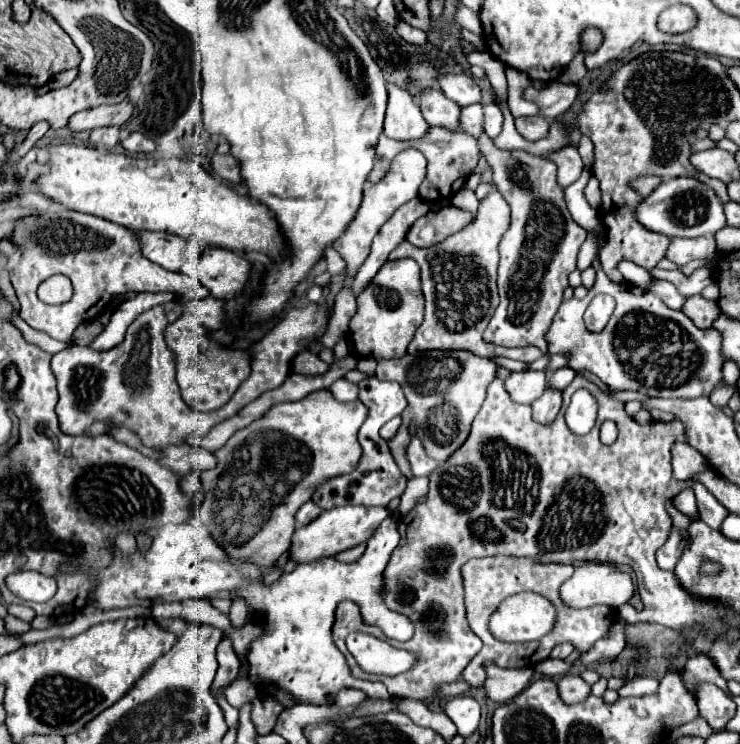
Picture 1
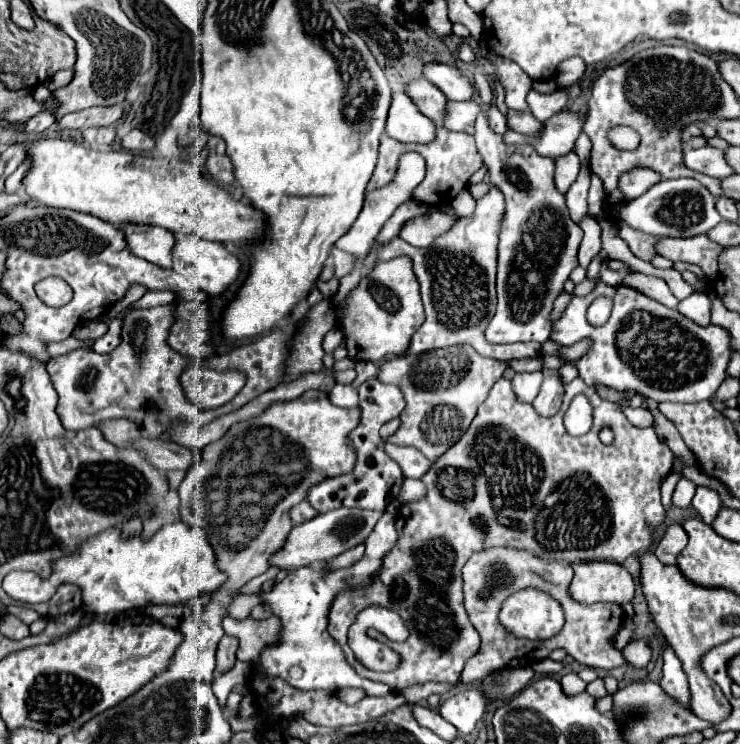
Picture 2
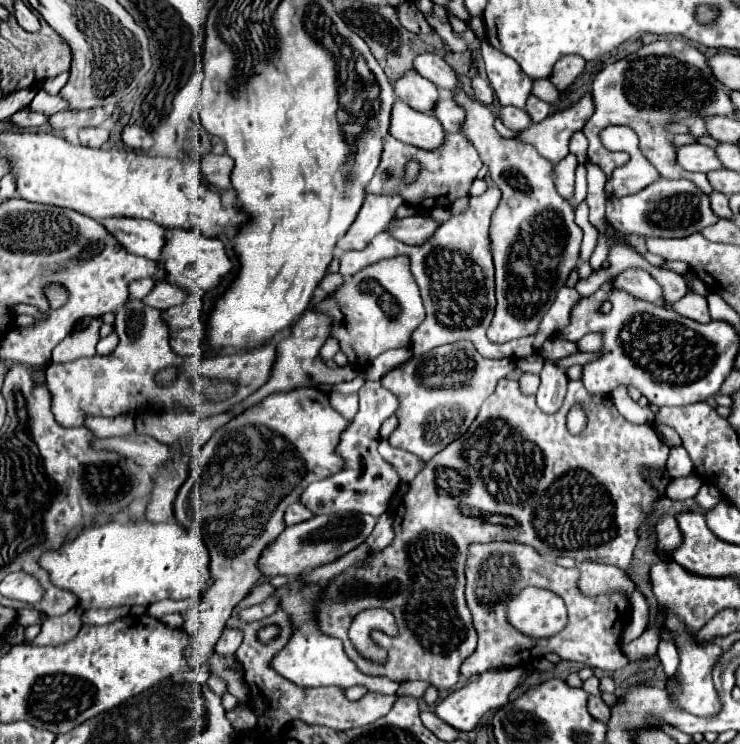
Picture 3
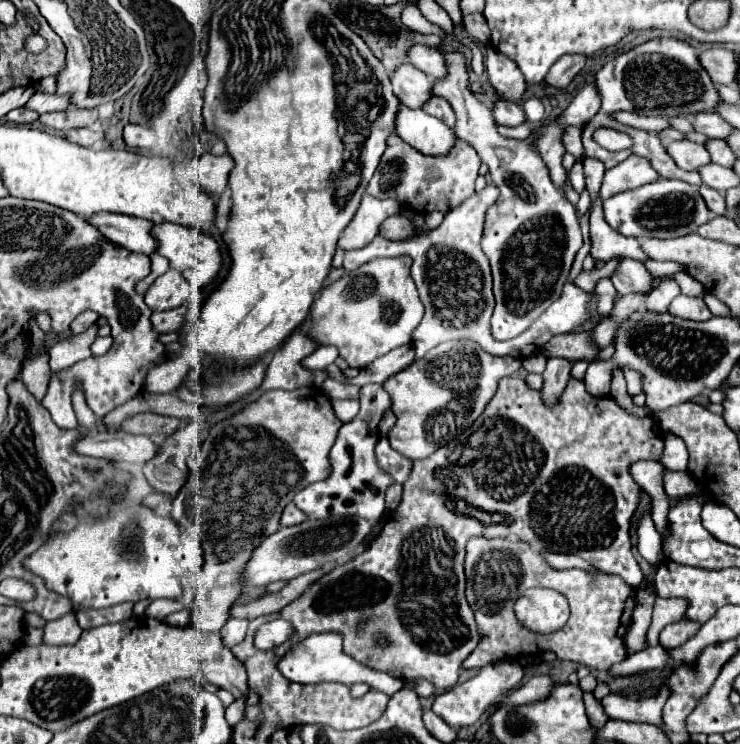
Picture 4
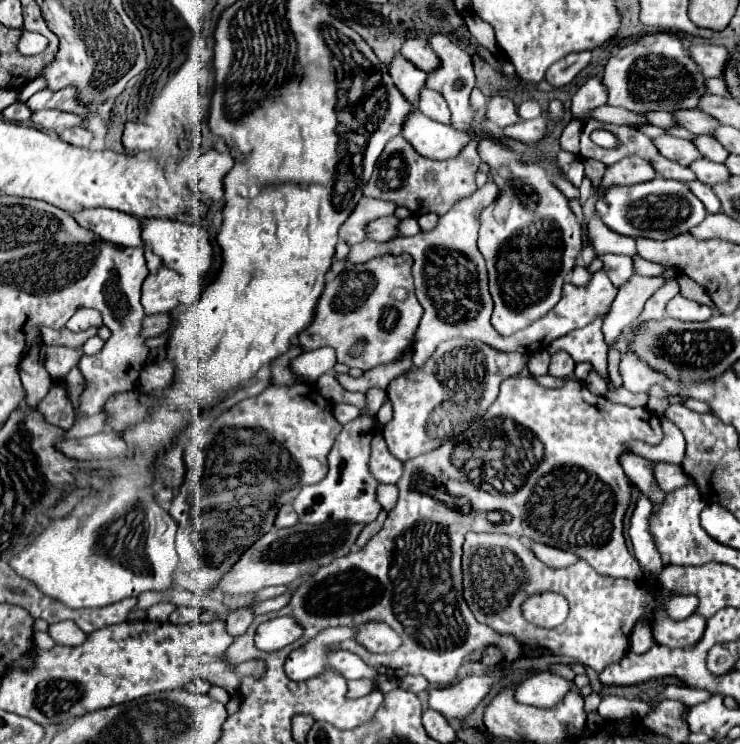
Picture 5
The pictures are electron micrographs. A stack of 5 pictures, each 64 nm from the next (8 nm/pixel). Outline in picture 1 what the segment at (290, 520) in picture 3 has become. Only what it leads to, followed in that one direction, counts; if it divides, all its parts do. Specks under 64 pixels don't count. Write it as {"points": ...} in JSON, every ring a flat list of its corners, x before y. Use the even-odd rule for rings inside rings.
{"points":[[306,502,306,504,302,504,302,506,298,508,298,512,296,512,296,524,298,524,298,526,310,524,316,516,320,516,320,512,322,512,322,510,320,510,316,504]]}

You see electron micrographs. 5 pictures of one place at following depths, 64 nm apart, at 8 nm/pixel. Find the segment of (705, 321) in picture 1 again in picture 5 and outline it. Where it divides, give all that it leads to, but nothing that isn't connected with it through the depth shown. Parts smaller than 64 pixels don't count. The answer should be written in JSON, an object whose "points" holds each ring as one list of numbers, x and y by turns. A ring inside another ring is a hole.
{"points":[[682,294,674,296,670,302,668,302,668,308,666,308,668,316,674,318,674,320,684,320,684,322,704,322,712,316,712,310,704,304,698,304,694,300,688,300,684,298]]}

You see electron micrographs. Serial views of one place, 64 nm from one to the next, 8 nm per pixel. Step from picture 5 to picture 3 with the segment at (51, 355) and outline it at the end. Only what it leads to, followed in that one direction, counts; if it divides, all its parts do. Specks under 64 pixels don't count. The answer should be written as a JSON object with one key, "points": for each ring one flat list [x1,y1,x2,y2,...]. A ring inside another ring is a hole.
{"points":[[94,318,88,328,80,330,80,332,72,332,68,334,54,350,52,350,52,364,62,364,62,362,72,362,76,358,82,356,92,356,96,354,94,346,98,342,98,330,102,326,100,318]]}

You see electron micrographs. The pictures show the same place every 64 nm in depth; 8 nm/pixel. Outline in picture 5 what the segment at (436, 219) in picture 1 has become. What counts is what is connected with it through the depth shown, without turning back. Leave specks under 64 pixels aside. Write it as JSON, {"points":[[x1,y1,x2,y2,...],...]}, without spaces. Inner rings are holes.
{"points":[[384,216,384,218,376,218,368,224,366,228,366,238,374,240,374,242,386,242,396,234,396,224,398,218,396,216]]}

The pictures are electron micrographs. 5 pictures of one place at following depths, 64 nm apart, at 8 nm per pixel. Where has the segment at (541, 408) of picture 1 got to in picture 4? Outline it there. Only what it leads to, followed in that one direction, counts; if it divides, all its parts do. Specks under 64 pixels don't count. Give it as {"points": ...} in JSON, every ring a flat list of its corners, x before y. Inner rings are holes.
{"points":[[550,358,548,360,548,366,542,374,542,378,544,378,542,396,544,396,544,402,548,402,548,406,556,404,560,392,564,390,566,382,570,380,570,370,572,370,572,362,566,358]]}

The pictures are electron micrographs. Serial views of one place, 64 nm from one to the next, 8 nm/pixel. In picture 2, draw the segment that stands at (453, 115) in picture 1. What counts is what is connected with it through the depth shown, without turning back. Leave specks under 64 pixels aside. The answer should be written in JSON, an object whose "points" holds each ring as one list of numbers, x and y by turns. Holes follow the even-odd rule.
{"points":[[418,78,406,84,404,92,412,98,412,102,418,106,418,110,424,116,430,116,432,120,436,120,436,124,440,124,440,116,444,114,444,104,446,104,446,96,428,80]]}

